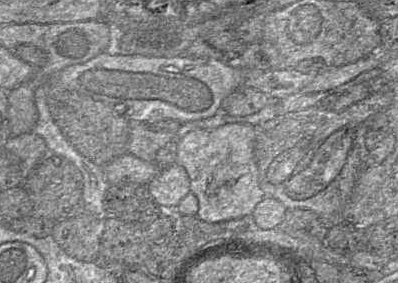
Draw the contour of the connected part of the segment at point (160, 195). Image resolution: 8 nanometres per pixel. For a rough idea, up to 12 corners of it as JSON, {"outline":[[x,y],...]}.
{"outline":[[161,167],[147,186],[159,206],[177,207],[190,192],[185,168]]}

